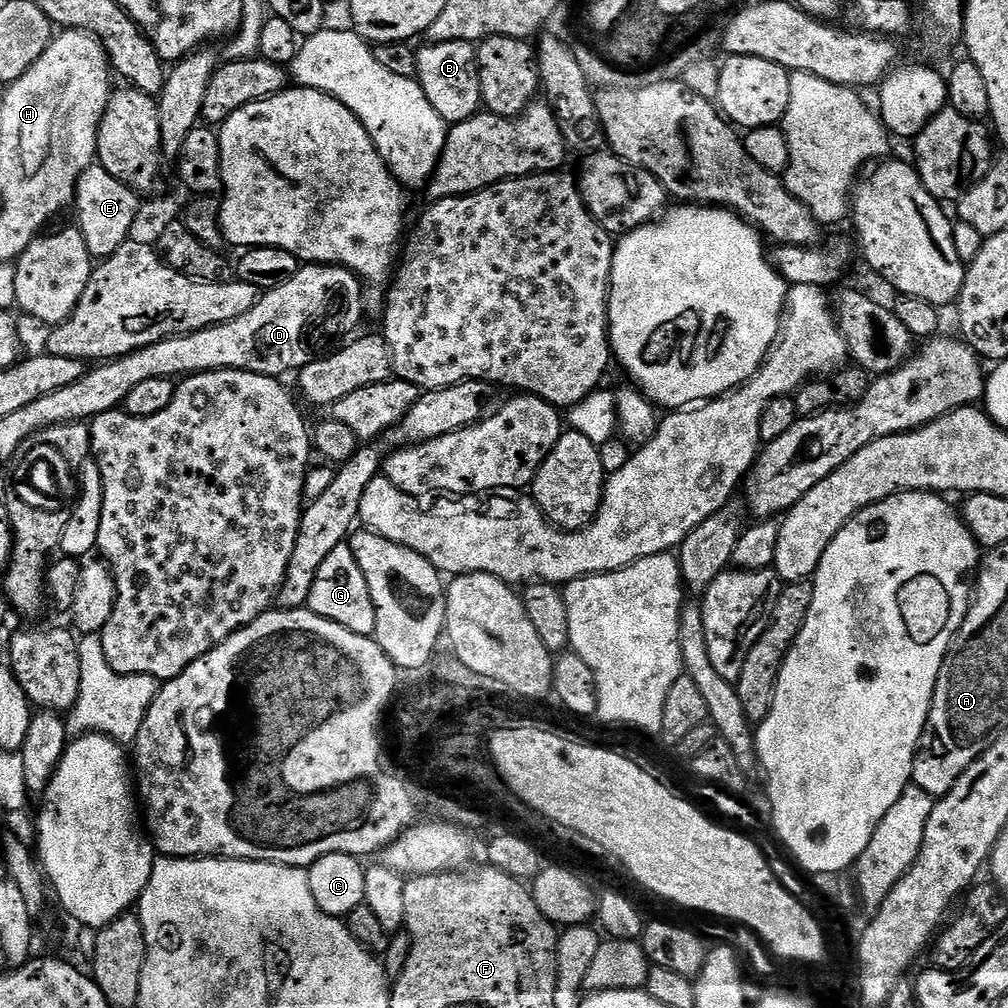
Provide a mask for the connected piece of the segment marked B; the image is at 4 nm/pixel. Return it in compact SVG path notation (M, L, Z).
M447 40L441 44L428 42L425 45L425 48L421 47L416 54L415 79L420 81L426 98L430 98L430 106L434 106L434 110L438 110L444 123L449 126L461 124L463 120L469 120L471 116L477 115L482 108L480 74L476 70L477 45L470 40Z

